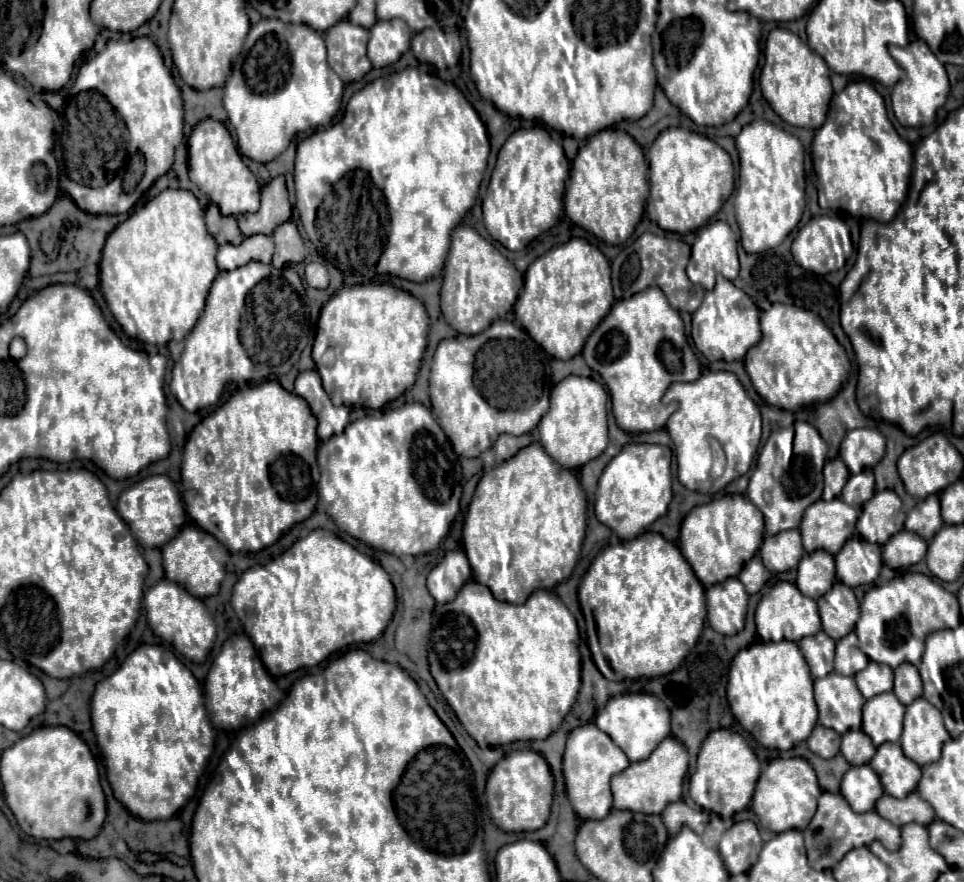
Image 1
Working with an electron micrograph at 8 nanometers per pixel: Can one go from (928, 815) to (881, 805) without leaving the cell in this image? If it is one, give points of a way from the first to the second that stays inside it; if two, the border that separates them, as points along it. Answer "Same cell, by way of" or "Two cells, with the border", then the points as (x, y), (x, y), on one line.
Same cell, by way of (890, 803)

